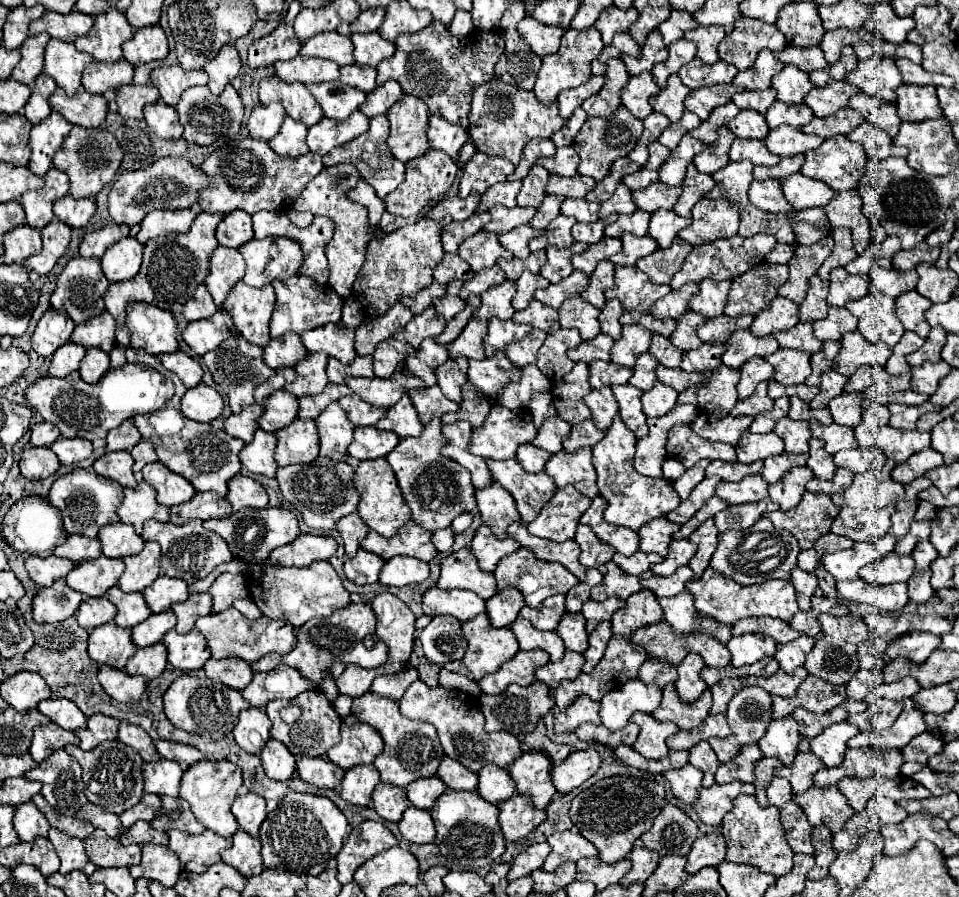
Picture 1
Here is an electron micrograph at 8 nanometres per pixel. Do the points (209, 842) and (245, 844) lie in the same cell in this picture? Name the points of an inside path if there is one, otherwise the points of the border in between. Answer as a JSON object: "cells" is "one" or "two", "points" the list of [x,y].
{"cells":"two","points":[[222,862],[222,852],[226,851],[227,849],[230,849],[230,846],[232,846],[232,841],[230,840],[230,838]]}

